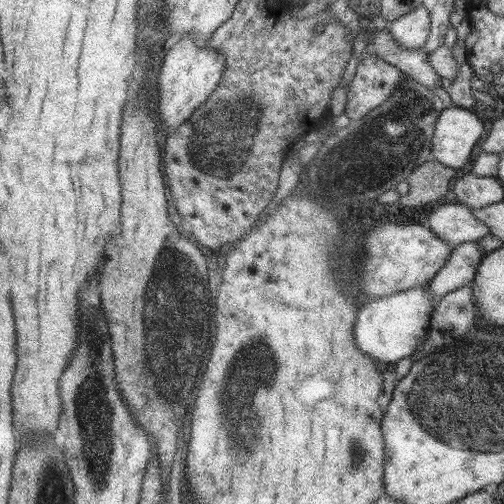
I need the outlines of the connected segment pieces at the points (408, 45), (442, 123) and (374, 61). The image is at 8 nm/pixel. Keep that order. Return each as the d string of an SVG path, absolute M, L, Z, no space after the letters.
M421 5L391 22L379 14L371 17L371 28L391 33L391 37L405 49L417 49L425 44L428 36L429 12Z
M445 105L433 124L431 151L434 161L451 169L465 166L483 131L483 122L473 110Z
M361 56L361 60L355 63L352 79L347 84L346 103L343 113L349 120L357 120L370 110L381 105L391 95L393 89L403 82L403 73L397 68L377 57Z

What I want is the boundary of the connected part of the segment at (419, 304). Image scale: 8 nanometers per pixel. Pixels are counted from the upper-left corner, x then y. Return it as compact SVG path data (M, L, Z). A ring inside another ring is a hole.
M417 286L410 290L383 297L365 300L357 310L353 322L353 339L359 350L369 355L375 362L397 362L400 358L409 357L419 350L429 328L429 316L435 308L431 295L426 292L428 286Z

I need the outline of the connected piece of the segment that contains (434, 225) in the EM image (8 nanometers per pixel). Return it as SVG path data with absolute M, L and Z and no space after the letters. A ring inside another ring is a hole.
M459 202L435 208L429 214L426 226L453 247L462 242L476 242L489 234L489 227L476 220L472 210Z

